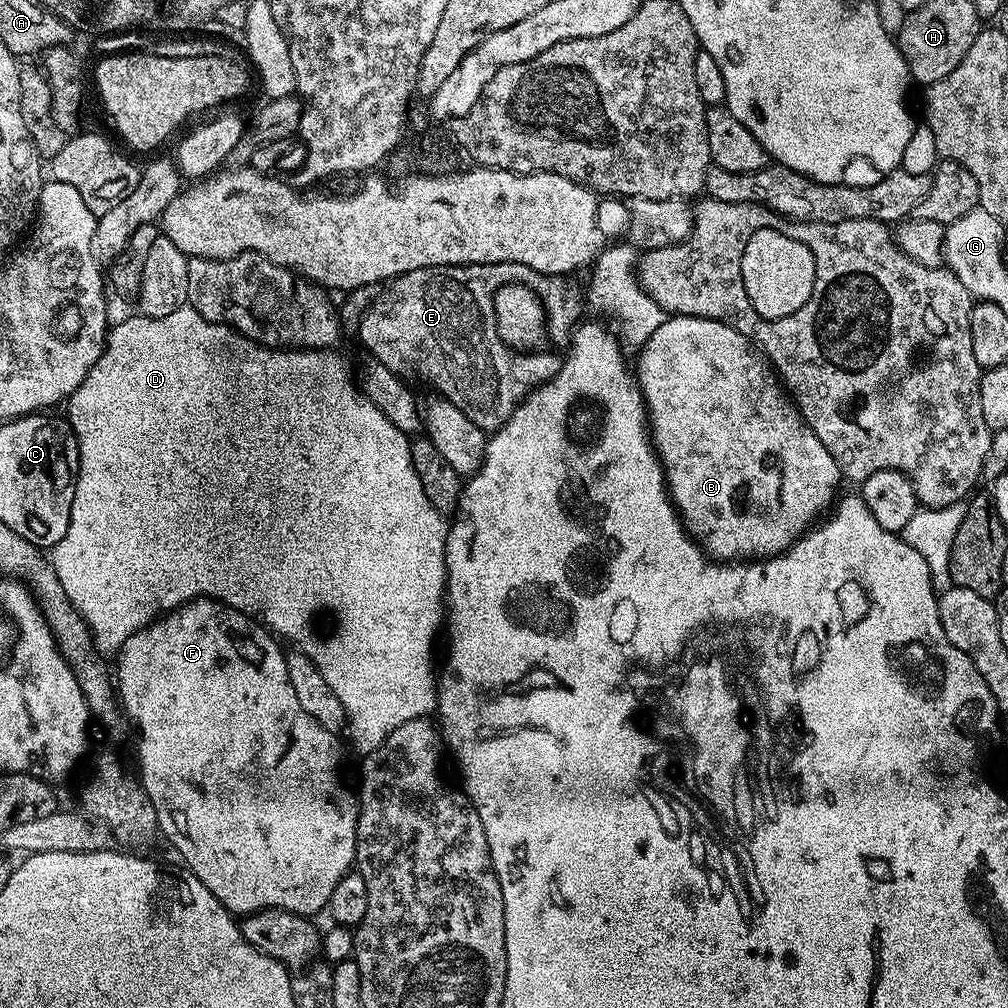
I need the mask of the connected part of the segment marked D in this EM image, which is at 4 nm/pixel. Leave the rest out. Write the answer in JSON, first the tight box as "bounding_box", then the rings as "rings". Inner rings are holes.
{"bounding_box":[50,303,450,754],"rings":[[[186,303],[174,314],[166,314],[166,318],[152,320],[148,316],[133,314],[125,320],[120,320],[111,325],[107,337],[98,359],[88,368],[88,373],[82,382],[72,391],[71,396],[66,401],[68,407],[67,427],[76,435],[76,448],[80,451],[80,465],[77,463],[74,468],[74,496],[70,506],[70,524],[66,526],[66,532],[62,538],[50,549],[50,559],[54,574],[58,574],[58,582],[62,582],[62,590],[66,590],[66,598],[80,611],[80,616],[88,624],[89,631],[92,632],[92,641],[96,651],[101,657],[108,658],[113,654],[119,653],[121,646],[135,632],[142,632],[153,620],[159,620],[165,614],[172,612],[175,608],[180,608],[187,604],[189,600],[198,600],[204,597],[210,600],[219,600],[220,603],[237,608],[239,612],[247,612],[253,617],[259,618],[277,637],[285,636],[288,640],[293,640],[297,644],[299,651],[308,656],[318,666],[322,678],[326,678],[326,686],[338,694],[338,702],[348,715],[347,725],[352,728],[352,734],[356,738],[356,744],[361,748],[361,753],[367,754],[377,751],[402,726],[411,720],[423,720],[431,717],[438,708],[438,683],[436,676],[432,673],[432,647],[436,644],[436,635],[441,635],[442,625],[446,620],[446,585],[448,582],[447,566],[447,542],[449,539],[450,524],[446,519],[445,513],[437,510],[426,498],[426,490],[422,490],[422,482],[418,478],[416,462],[412,458],[412,446],[409,437],[382,410],[372,401],[371,396],[365,394],[352,381],[352,376],[348,373],[348,368],[336,357],[337,353],[332,350],[273,350],[263,347],[254,340],[249,340],[247,336],[241,336],[235,328],[227,324],[215,324],[209,320],[204,320],[198,310],[194,310],[191,304]]]}

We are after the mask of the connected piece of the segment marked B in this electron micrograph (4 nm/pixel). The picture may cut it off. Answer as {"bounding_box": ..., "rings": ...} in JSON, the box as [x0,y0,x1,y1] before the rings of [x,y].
{"bounding_box":[638,314,842,562],"rings":[[[672,314],[648,332],[648,341],[643,348],[639,349],[638,356],[640,356],[640,372],[638,368],[640,393],[644,396],[644,406],[648,410],[652,443],[656,449],[656,455],[660,458],[660,464],[664,467],[668,494],[672,497],[672,503],[676,505],[676,510],[680,513],[689,536],[713,561],[759,562],[767,560],[770,556],[779,556],[780,553],[792,547],[833,507],[838,496],[836,487],[842,484],[840,467],[836,465],[834,458],[830,458],[830,450],[826,450],[826,446],[818,442],[818,434],[810,430],[810,426],[800,415],[796,401],[786,391],[764,353],[759,351],[756,345],[751,340],[747,340],[741,332],[734,330],[728,324],[710,318]]]}

